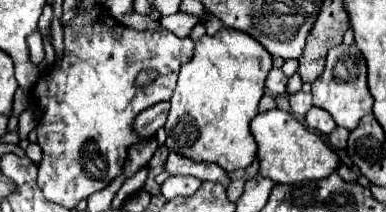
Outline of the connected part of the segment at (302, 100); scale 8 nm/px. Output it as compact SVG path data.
M298 92L294 96L290 96L290 108L296 116L304 118L306 112L312 108L312 96L310 94L304 94L304 92Z

